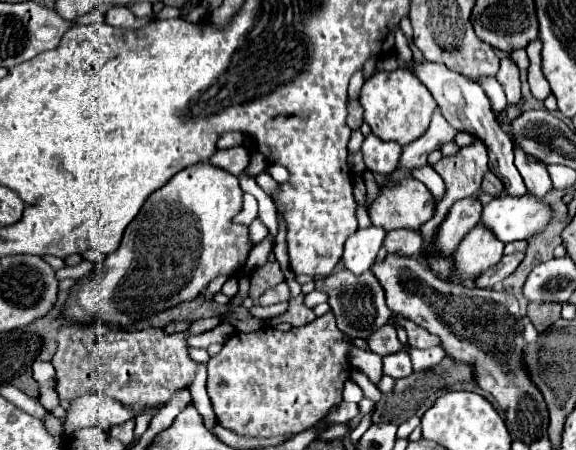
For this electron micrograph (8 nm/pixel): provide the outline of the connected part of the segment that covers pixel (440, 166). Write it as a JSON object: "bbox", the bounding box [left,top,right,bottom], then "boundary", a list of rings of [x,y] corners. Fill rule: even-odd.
{"bbox":[423,137,489,243],"boundary":[[[475,137],[475,141],[467,147],[461,147],[455,155],[443,157],[439,163],[435,163],[435,171],[443,177],[447,185],[447,197],[437,203],[435,217],[423,225],[423,239],[427,243],[427,237],[435,233],[439,227],[439,221],[447,215],[447,209],[463,197],[471,197],[479,193],[481,189],[481,179],[489,171],[489,159],[487,159],[487,145],[483,139]]]}

